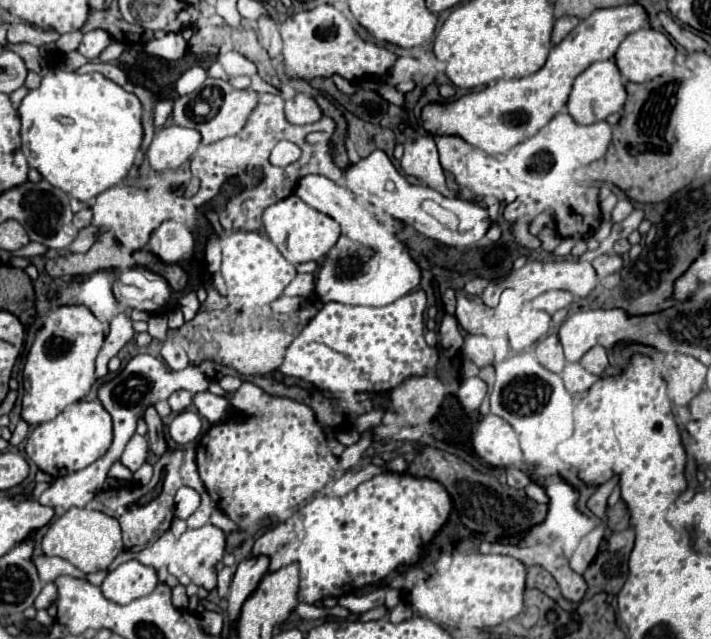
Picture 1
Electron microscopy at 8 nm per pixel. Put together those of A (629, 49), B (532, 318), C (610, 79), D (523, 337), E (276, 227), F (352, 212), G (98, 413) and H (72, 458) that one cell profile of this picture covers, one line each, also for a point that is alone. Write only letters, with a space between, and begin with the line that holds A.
A
B D
C
E
F
G H

